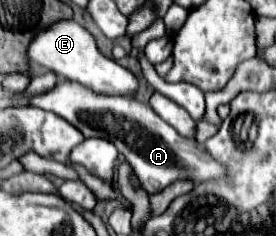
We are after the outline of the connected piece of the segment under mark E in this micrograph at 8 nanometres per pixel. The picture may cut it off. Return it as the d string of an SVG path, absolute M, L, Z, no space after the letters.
M65 19L59 23L53 23L51 27L47 27L47 31L41 31L39 35L35 35L35 41L29 43L27 47L27 57L57 73L63 79L69 81L77 81L83 87L93 89L95 93L103 93L103 95L133 95L137 89L137 79L131 71L127 71L125 67L117 65L115 61L107 59L97 47L95 47L95 39L93 35L83 29L81 25L77 25L73 19Z

